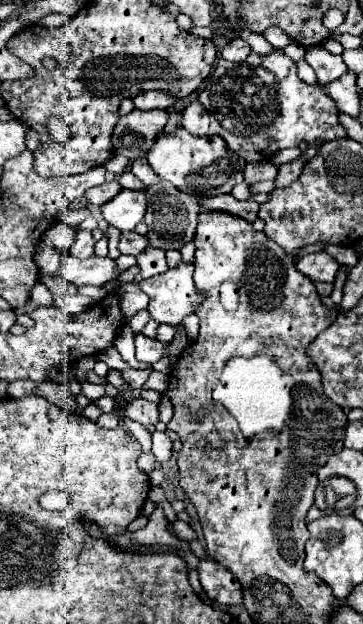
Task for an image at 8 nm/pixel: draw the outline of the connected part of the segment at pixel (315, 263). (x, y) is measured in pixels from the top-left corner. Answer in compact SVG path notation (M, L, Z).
M317 252L317 254L305 254L303 258L297 260L297 270L313 282L333 282L337 272L339 272L339 262L329 256L327 252Z

